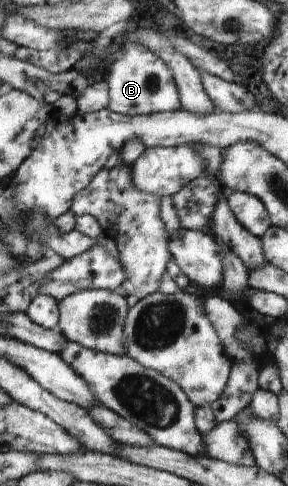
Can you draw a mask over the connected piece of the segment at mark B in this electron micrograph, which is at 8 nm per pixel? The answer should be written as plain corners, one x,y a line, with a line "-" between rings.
123,42
115,46
107,66
109,85
108,109
126,116
177,112
182,109
181,94
172,69
157,54
139,42

